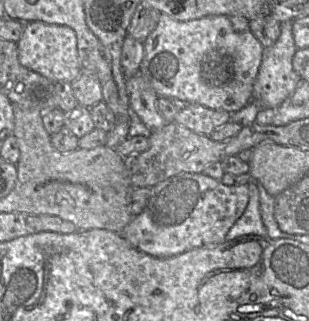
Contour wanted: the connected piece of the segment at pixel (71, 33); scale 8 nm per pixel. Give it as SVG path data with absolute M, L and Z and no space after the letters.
M43 22L24 23L23 34L17 46L20 64L52 82L71 83L82 70L77 50L77 36L75 31L68 26Z

